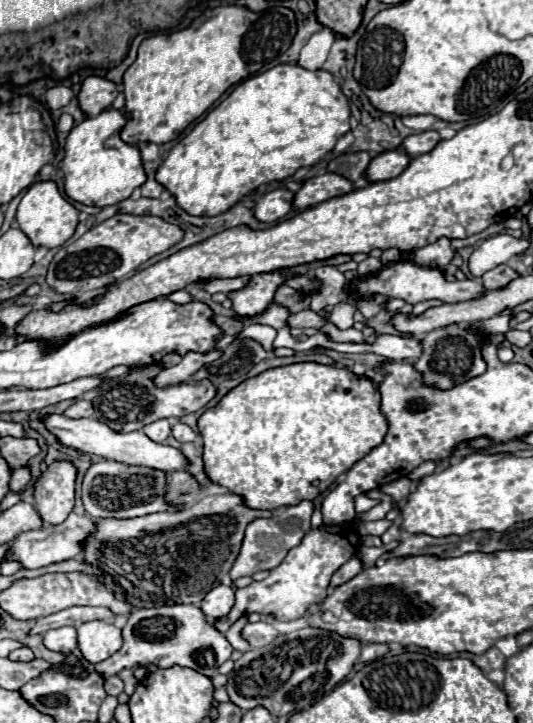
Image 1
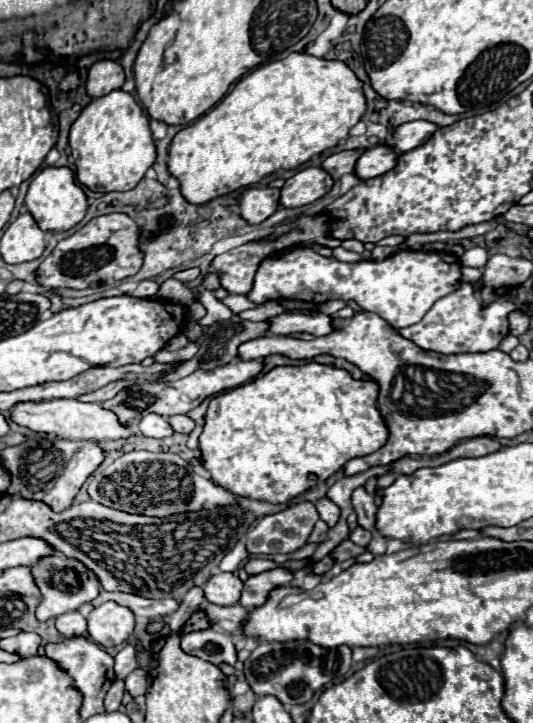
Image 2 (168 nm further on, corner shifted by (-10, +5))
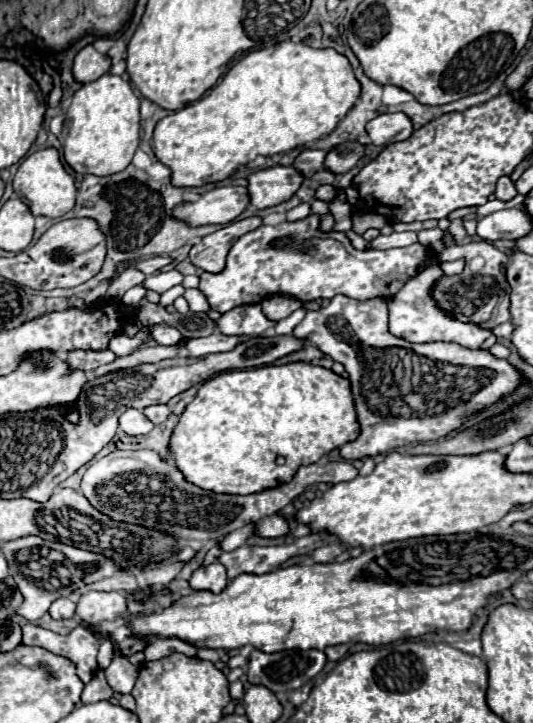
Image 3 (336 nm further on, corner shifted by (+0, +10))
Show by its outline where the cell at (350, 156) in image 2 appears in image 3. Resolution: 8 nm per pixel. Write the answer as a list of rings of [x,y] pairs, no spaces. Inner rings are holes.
[[[303,150],[297,160],[295,160],[295,168],[301,170],[301,174],[307,176],[313,176],[315,172],[319,172],[321,168],[325,168],[325,156],[327,156],[327,150]]]

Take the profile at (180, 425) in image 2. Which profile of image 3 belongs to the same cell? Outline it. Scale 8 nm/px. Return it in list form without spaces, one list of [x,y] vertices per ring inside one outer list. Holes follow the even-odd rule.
[[[157,404],[157,406],[149,406],[149,408],[145,408],[143,410],[145,412],[145,416],[153,422],[153,424],[163,424],[169,416],[171,416],[171,410],[169,410],[169,406],[165,406],[165,404]]]

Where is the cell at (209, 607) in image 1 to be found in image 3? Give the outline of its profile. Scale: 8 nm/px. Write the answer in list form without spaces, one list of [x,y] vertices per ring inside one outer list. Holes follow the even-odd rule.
[[[219,562],[195,570],[193,576],[189,578],[189,584],[193,590],[209,590],[213,594],[219,594],[227,586],[227,582],[229,580],[227,580],[225,568]]]

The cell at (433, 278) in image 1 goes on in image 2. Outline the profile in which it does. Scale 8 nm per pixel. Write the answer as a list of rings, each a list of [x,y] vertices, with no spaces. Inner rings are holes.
[[[313,247],[283,249],[275,257],[265,257],[255,273],[247,299],[253,303],[295,299],[307,303],[325,303],[329,299],[355,301],[361,309],[373,311],[393,327],[409,327],[429,311],[429,307],[459,287],[461,265],[449,251],[409,251],[401,249],[383,261],[343,263],[335,257],[323,257]]]

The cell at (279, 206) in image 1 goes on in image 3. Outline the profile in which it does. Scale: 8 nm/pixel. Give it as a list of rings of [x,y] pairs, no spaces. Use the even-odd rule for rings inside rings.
[[[219,186],[205,192],[199,202],[185,202],[173,216],[185,220],[189,226],[229,224],[245,212],[251,198],[245,186]]]

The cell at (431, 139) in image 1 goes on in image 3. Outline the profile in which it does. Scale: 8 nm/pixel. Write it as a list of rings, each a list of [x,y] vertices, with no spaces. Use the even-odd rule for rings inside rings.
[[[403,112],[381,114],[367,124],[367,134],[373,144],[389,146],[393,142],[403,142],[413,134],[413,122]]]

